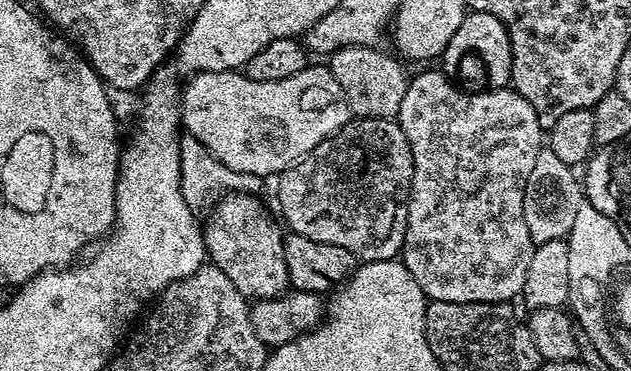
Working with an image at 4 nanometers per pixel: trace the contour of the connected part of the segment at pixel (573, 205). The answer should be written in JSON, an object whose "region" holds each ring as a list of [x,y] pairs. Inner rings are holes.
{"region":[[[544,147],[537,155],[537,162],[530,171],[525,187],[525,223],[531,241],[535,244],[564,240],[571,232],[577,212],[585,203],[582,182],[577,181],[574,168],[561,162],[549,147]]]}

